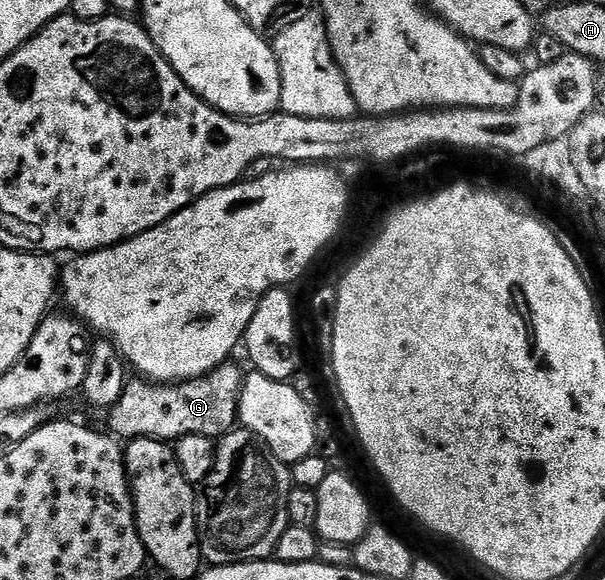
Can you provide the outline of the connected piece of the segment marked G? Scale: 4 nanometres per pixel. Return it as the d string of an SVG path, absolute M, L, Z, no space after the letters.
M228 363L192 381L152 383L146 379L128 380L121 399L109 410L110 432L120 438L152 437L168 443L185 435L222 438L236 428L239 420L239 392L244 376L244 370Z

